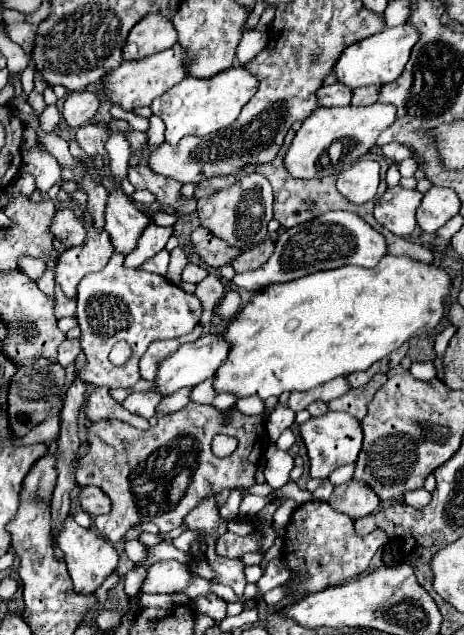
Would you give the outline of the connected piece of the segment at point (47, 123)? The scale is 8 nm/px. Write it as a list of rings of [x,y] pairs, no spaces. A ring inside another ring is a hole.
[[[48,105],[46,111],[40,115],[40,129],[44,133],[52,133],[60,123],[60,113],[56,109],[56,105]]]

